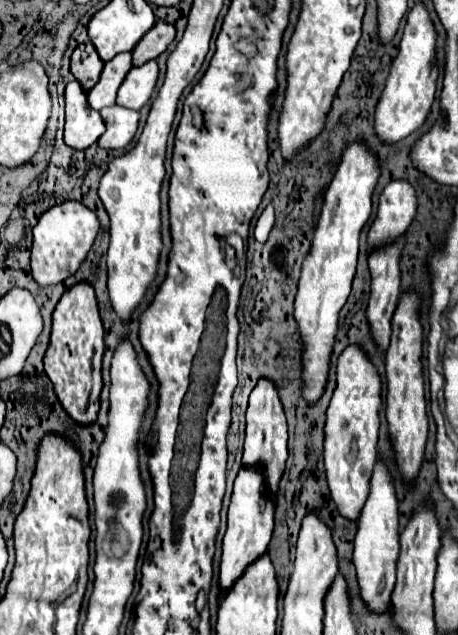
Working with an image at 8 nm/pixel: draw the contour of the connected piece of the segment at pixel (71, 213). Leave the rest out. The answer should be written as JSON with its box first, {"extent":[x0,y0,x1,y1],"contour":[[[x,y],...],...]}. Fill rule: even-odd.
{"extent":[31,200,99,286],"contour":[[[67,200],[45,210],[33,228],[31,272],[35,282],[39,286],[51,286],[75,274],[75,270],[91,250],[97,232],[99,232],[99,220],[95,212],[91,212],[87,206],[83,206],[77,200]]]}

